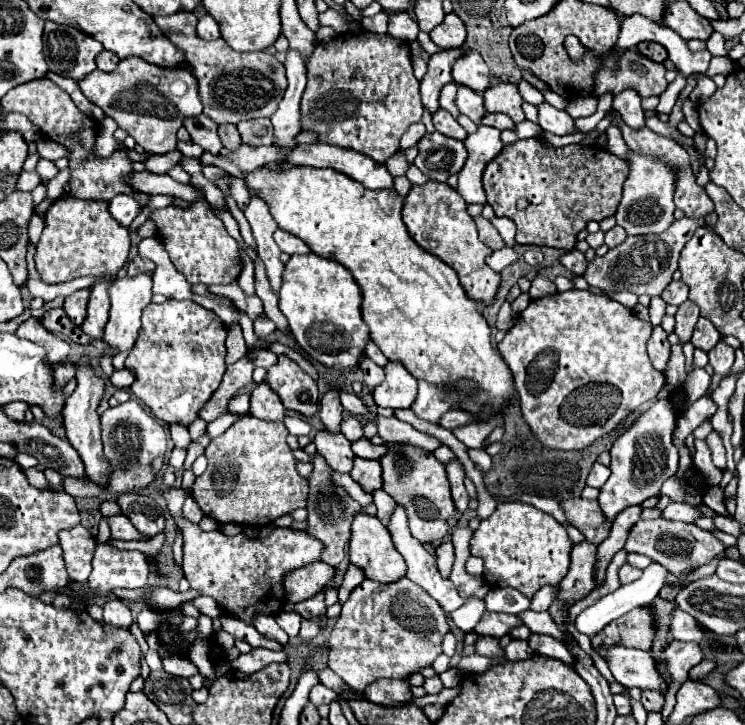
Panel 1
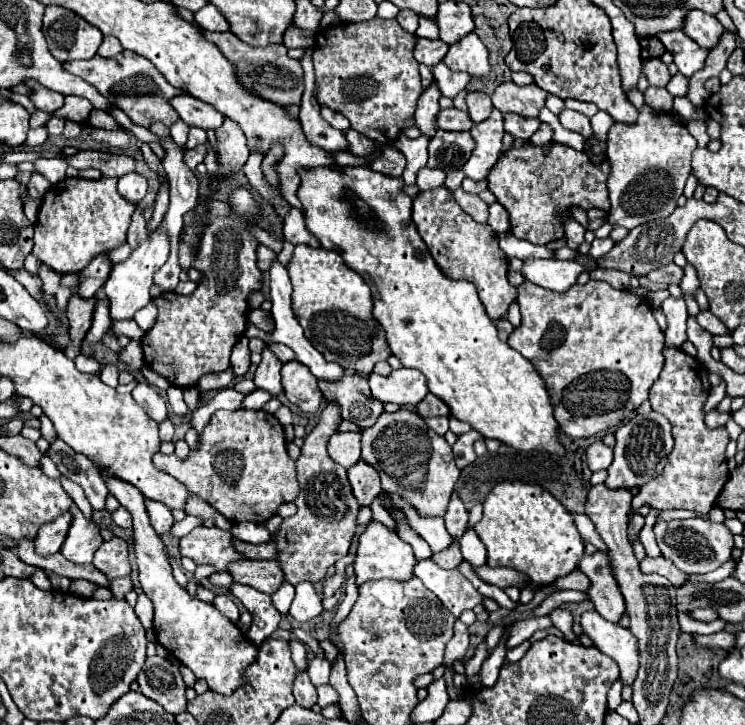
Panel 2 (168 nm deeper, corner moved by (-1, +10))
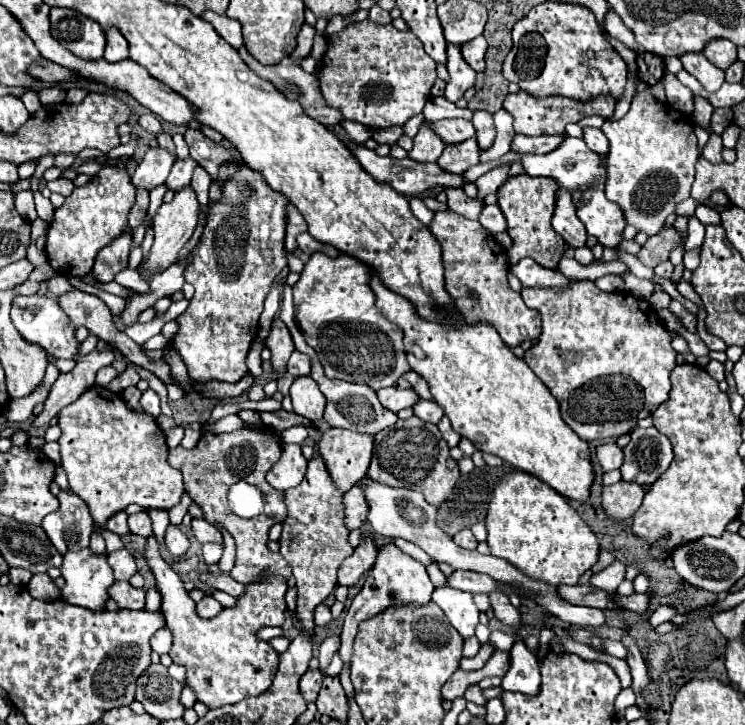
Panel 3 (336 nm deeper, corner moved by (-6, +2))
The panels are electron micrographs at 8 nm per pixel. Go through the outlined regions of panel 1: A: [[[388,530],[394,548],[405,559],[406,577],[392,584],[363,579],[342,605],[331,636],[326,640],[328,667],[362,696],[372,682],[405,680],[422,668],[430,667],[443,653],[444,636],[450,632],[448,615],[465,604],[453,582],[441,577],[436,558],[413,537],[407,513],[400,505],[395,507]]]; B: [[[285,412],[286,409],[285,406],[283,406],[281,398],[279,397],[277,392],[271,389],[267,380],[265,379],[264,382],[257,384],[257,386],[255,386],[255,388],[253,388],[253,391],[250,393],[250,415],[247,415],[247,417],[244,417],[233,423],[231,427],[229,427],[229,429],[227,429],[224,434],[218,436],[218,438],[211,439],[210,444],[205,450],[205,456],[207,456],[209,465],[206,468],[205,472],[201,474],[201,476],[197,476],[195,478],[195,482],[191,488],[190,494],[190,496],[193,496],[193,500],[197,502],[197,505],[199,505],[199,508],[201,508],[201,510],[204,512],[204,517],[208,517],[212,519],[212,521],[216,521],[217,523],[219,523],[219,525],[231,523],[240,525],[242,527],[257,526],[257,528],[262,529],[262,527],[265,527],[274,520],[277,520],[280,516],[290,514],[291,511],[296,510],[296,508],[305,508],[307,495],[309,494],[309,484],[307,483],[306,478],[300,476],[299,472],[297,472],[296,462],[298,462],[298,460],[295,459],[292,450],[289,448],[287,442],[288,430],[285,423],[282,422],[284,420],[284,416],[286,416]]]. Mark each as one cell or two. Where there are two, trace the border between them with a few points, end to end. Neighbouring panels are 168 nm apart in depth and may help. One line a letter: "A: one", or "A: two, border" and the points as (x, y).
A: two, border (406, 577), (424, 589), (448, 614)
B: two, border (250, 415), (252, 414), (265, 420), (281, 421)

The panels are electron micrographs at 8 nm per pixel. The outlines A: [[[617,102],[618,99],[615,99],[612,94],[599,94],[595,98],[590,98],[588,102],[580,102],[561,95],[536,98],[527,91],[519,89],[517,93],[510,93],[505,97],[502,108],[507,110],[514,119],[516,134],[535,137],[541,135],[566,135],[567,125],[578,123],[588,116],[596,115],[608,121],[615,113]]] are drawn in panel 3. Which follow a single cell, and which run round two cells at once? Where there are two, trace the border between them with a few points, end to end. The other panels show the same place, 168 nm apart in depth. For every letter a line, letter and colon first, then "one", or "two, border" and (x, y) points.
A: one

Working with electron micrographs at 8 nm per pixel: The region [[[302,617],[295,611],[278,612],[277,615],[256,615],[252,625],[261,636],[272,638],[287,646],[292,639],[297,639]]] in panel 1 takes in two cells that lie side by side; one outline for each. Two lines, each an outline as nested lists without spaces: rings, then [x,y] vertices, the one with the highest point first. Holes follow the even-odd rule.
[[[280,611],[277,615],[274,615],[274,618],[282,631],[287,632],[287,635],[292,639],[298,638],[302,624],[302,617],[299,613],[295,611]]]
[[[256,615],[256,617],[252,619],[252,625],[255,626],[255,630],[257,630],[261,636],[272,638],[280,642],[281,645],[287,646],[292,640],[292,638],[287,635],[287,632],[282,631],[279,627],[274,615]]]

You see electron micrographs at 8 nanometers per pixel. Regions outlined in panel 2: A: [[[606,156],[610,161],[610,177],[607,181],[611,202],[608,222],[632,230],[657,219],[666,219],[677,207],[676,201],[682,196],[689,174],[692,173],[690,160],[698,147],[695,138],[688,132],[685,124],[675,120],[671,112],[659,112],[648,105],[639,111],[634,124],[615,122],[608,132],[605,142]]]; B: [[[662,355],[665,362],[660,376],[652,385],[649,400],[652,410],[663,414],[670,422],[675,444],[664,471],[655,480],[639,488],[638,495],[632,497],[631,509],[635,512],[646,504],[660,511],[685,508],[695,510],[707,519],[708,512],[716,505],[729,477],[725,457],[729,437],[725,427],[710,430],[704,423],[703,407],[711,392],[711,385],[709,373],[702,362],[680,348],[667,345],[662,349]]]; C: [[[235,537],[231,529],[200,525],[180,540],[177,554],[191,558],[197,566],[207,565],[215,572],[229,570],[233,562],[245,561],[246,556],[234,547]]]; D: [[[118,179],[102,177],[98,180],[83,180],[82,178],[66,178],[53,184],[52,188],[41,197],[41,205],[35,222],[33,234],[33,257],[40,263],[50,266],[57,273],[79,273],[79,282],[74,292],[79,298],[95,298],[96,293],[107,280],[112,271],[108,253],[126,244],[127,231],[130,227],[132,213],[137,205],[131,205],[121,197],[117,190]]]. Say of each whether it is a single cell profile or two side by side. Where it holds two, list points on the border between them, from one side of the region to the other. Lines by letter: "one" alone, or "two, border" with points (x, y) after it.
A: one
B: one
C: one
D: two, border (107, 254), (105, 252), (96, 256), (80, 273)

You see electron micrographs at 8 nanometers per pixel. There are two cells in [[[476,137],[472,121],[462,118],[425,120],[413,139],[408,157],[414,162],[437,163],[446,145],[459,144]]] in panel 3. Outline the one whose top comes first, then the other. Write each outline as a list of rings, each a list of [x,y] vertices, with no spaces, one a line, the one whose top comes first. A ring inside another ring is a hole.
[[[462,118],[442,119],[437,121],[425,120],[424,125],[432,131],[432,133],[439,136],[440,141],[445,145],[459,144],[476,137],[476,128],[472,121],[464,120]]]
[[[424,124],[419,127],[417,134],[413,139],[413,148],[409,150],[408,157],[414,162],[437,163],[445,144],[440,141],[437,134],[432,133]]]

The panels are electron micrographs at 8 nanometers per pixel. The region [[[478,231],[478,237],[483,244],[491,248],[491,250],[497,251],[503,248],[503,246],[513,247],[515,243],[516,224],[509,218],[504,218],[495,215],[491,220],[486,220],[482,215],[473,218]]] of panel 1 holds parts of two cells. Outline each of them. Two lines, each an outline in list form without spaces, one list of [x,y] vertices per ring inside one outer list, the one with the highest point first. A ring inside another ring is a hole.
[[[480,215],[473,218],[473,221],[475,221],[479,239],[491,250],[497,251],[506,245],[490,220]]]
[[[495,215],[490,222],[496,228],[497,232],[499,232],[501,239],[505,242],[506,246],[513,247],[514,244],[516,244],[516,224],[513,220]]]

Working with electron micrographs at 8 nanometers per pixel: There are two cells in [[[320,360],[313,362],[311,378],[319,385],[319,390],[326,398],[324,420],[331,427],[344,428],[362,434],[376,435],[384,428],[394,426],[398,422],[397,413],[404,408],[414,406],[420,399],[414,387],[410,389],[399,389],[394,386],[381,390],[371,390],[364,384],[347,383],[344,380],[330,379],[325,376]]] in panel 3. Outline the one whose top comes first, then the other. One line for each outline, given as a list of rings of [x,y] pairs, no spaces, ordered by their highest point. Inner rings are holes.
[[[320,360],[313,362],[311,378],[319,385],[319,390],[326,398],[324,420],[331,427],[344,428],[362,434],[376,435],[384,428],[398,422],[397,413],[387,410],[377,399],[377,394],[364,384],[347,383],[344,380],[330,379],[325,376]]]
[[[390,386],[388,388],[377,390],[376,394],[377,399],[381,402],[383,407],[393,413],[399,413],[399,411],[404,408],[414,406],[414,404],[420,399],[419,394],[414,390],[414,387],[408,390],[401,390],[394,386]]]

